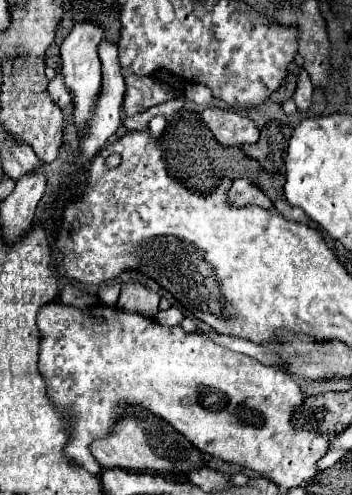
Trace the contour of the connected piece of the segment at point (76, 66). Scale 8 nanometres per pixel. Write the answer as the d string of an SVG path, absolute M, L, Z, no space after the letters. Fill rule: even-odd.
M76 21L68 37L64 39L60 47L62 57L62 75L66 81L66 87L72 93L74 101L74 123L80 131L84 123L90 119L90 109L94 105L94 95L98 95L100 89L100 57L98 57L98 45L104 39L104 29L94 21Z

